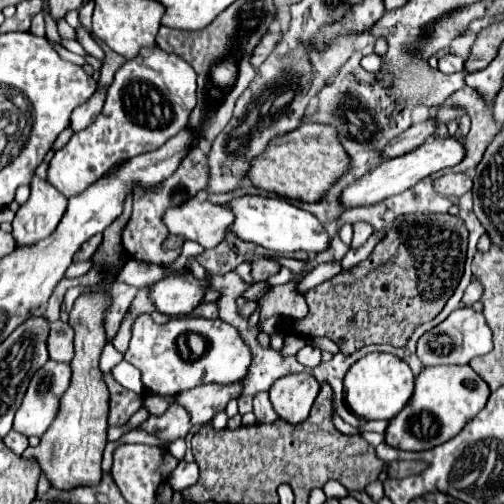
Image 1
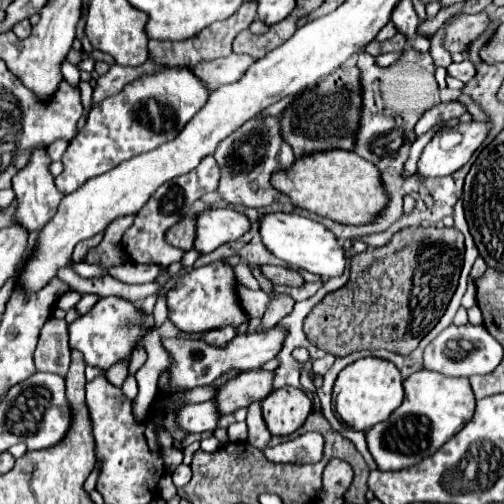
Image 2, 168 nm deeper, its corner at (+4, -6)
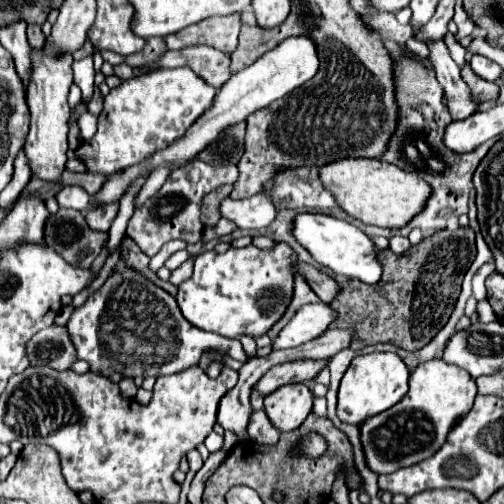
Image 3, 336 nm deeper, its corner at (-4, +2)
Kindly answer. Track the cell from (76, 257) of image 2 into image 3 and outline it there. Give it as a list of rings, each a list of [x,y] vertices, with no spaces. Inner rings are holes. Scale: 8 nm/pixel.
[[[108,202],[108,204],[96,204],[86,212],[86,220],[90,224],[92,230],[102,230],[108,232],[112,220],[116,218],[118,212],[118,204],[116,202]]]

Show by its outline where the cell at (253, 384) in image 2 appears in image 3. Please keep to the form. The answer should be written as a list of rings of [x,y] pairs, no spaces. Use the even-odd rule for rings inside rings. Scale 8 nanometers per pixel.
[[[302,358],[302,360],[276,364],[258,380],[256,388],[266,396],[266,394],[270,394],[270,392],[274,392],[274,390],[278,390],[280,386],[286,386],[286,384],[310,382],[310,380],[314,380],[314,376],[322,368],[326,368],[328,362],[330,362],[330,358],[328,360],[308,360],[308,358]]]

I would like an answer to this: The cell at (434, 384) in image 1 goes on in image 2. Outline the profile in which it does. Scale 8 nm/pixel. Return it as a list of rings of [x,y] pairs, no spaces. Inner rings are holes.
[[[420,370],[404,380],[404,402],[388,420],[366,432],[368,450],[378,468],[400,470],[432,456],[472,418],[476,400],[466,378],[446,378],[432,370]]]

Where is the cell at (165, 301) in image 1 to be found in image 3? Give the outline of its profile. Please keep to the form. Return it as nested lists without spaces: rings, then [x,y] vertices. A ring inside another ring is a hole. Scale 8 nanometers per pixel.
[[[276,242],[270,250],[260,250],[252,244],[246,248],[228,248],[224,254],[210,250],[194,258],[194,274],[178,286],[176,300],[184,318],[200,330],[210,330],[228,338],[258,338],[266,334],[284,316],[294,292],[296,264],[298,260],[294,256],[294,250],[284,242]]]

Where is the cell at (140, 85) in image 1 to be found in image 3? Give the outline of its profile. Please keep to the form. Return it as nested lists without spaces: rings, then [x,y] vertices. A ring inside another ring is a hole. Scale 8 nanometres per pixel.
[[[174,68],[174,70],[156,70],[132,80],[122,82],[118,88],[110,90],[110,94],[104,98],[104,108],[98,116],[98,132],[90,142],[82,142],[82,146],[76,150],[76,156],[84,160],[90,172],[106,172],[114,174],[120,170],[126,170],[130,166],[136,166],[144,162],[148,156],[152,156],[156,150],[162,150],[170,146],[174,140],[182,138],[186,130],[212,106],[216,88],[200,80],[190,68]]]

